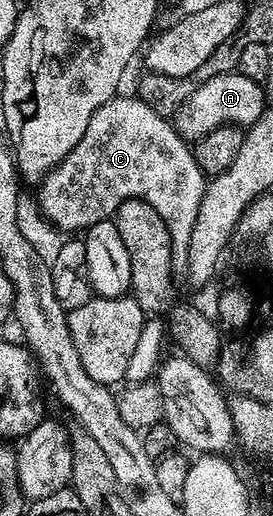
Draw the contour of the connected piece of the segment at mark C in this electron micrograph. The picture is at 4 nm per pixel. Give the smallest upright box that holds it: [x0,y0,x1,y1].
[38,95,205,265]

